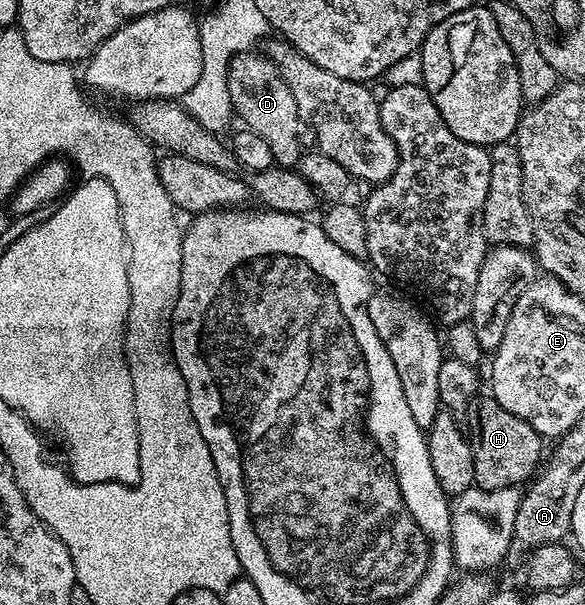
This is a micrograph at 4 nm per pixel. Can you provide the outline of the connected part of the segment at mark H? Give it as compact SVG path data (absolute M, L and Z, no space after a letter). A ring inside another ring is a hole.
M478 395L473 398L463 417L464 420L469 420L467 433L473 448L473 484L476 488L521 487L538 472L543 461L543 453L541 457L543 438L526 421L519 419L519 415L511 415L511 411L507 411L507 407L500 405L491 395L485 395L485 397Z

